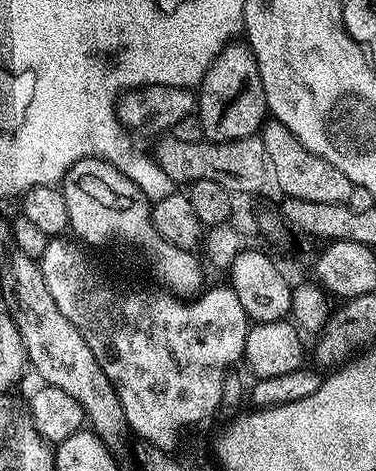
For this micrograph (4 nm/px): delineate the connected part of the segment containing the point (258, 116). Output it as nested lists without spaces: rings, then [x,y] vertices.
[[[246,43],[224,44],[197,85],[197,119],[203,131],[203,140],[220,144],[249,138],[264,127],[268,116],[257,58]]]

